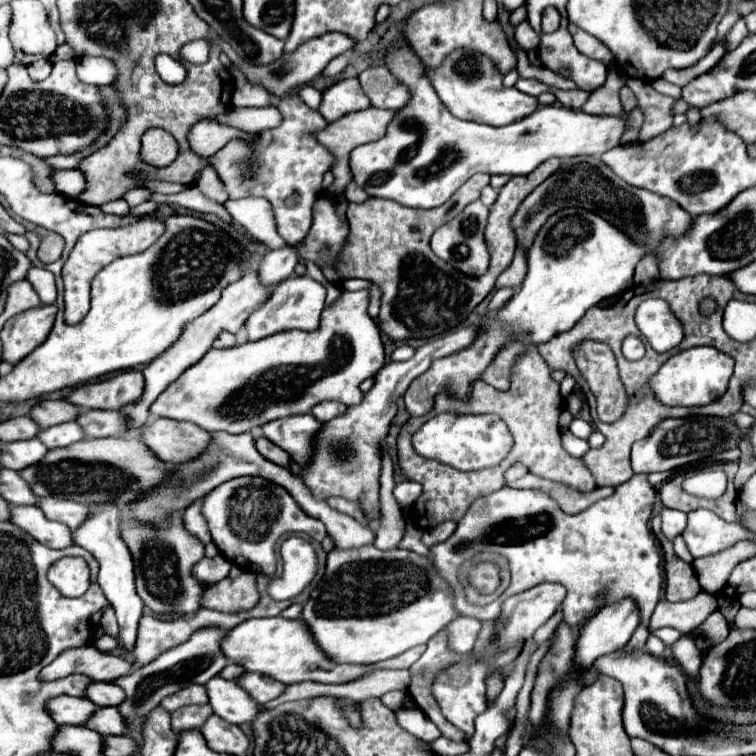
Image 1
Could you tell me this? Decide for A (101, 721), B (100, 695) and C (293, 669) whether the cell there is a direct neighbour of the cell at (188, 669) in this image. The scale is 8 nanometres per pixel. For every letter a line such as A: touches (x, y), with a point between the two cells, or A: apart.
A: touches (122, 719)
B: touches (122, 690)
C: touches (221, 650)

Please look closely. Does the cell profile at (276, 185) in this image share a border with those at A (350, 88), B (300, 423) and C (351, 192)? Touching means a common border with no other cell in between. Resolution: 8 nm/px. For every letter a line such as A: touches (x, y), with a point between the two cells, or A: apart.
A: touches (323, 116)
B: apart
C: apart

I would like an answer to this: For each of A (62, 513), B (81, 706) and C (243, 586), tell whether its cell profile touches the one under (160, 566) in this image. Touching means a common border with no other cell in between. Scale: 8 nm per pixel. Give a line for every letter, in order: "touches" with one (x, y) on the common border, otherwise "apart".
A: apart
B: apart
C: touches (201, 596)

